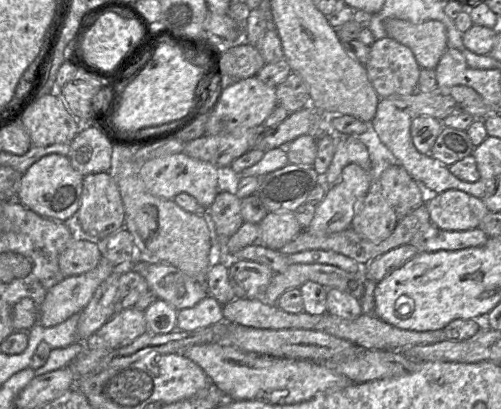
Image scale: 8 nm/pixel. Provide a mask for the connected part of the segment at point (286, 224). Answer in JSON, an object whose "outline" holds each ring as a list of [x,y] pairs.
{"outline":[[[268,212],[259,223],[259,243],[273,250],[280,250],[303,229],[294,212]]]}

